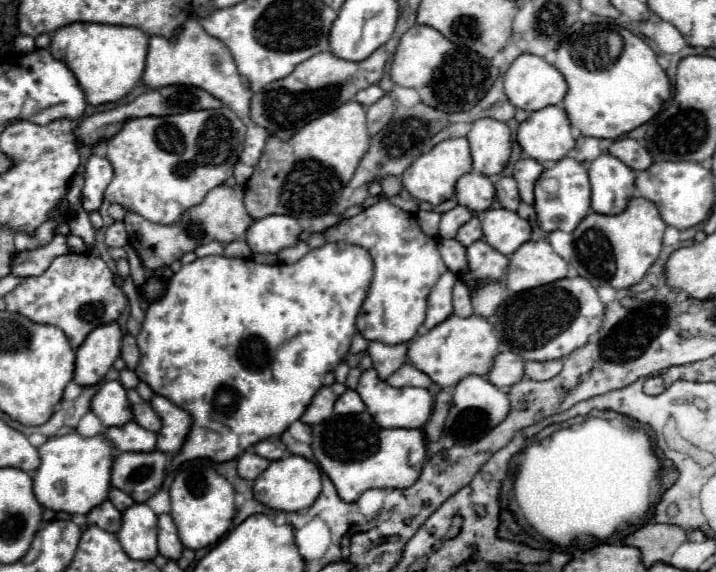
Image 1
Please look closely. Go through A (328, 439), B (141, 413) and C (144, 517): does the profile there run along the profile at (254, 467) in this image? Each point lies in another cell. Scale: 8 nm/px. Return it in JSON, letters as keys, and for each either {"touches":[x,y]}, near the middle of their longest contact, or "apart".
{"A":"apart","B":"apart","C":"apart"}

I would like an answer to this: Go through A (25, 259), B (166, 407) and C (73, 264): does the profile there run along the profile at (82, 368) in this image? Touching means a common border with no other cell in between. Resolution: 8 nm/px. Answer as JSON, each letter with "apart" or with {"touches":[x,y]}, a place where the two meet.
{"A":"apart","B":"apart","C":{"touches":[93,329]}}

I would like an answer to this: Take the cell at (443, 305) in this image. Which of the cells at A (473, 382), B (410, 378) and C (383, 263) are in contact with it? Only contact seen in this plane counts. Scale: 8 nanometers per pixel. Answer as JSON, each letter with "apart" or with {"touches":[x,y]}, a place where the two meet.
{"A":"apart","B":"apart","C":{"touches":[427,298]}}

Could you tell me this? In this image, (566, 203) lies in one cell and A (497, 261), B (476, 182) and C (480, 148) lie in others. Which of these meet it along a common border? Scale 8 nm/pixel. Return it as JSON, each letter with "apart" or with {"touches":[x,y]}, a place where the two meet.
{"A":"apart","B":"apart","C":"apart"}

